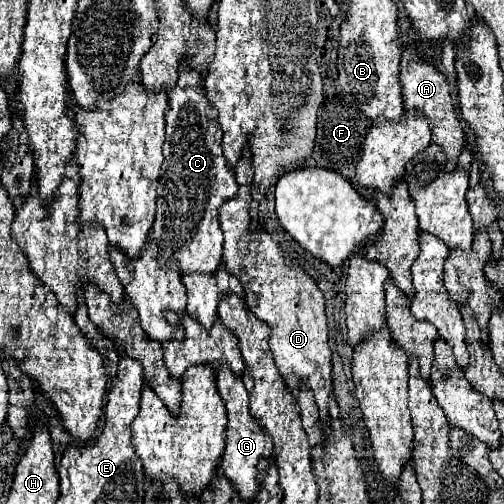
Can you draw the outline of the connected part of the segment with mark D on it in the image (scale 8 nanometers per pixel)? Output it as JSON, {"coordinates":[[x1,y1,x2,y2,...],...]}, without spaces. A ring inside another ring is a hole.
{"coordinates":[[243,146,241,158,235,166,235,176,239,184,239,192,225,200,219,208,221,230,225,234,223,242,223,264,235,274,245,290,245,302,255,316,269,324,271,338,269,346,275,356,277,368,285,378,285,384,297,392,297,386,305,380,313,390,321,420,329,416,329,400,331,400,331,350,327,342,327,320,325,320,325,300,315,280,295,264,287,252,265,232,263,226,253,228,249,216,251,204,251,154,249,146]]}

